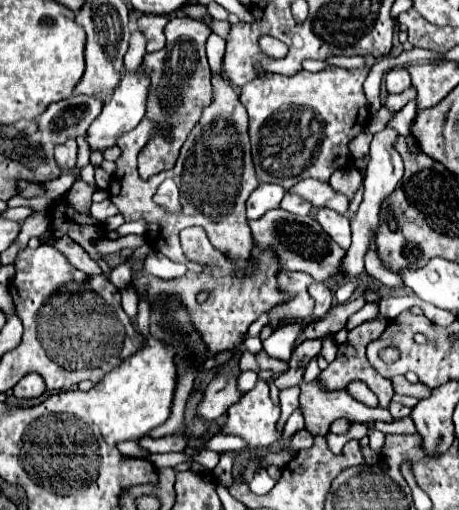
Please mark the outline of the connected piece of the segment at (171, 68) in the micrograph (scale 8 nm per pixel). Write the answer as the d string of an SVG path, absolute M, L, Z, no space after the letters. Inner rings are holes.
M171 18L165 26L167 44L161 52L145 54L143 58L143 74L149 78L149 94L147 94L147 110L145 118L157 122L163 130L169 130L169 136L151 136L149 142L141 150L139 158L139 174L141 178L149 178L161 170L169 170L175 166L179 150L199 122L201 112L213 102L213 86L211 86L211 70L205 56L205 40L211 34L209 26L191 18Z

